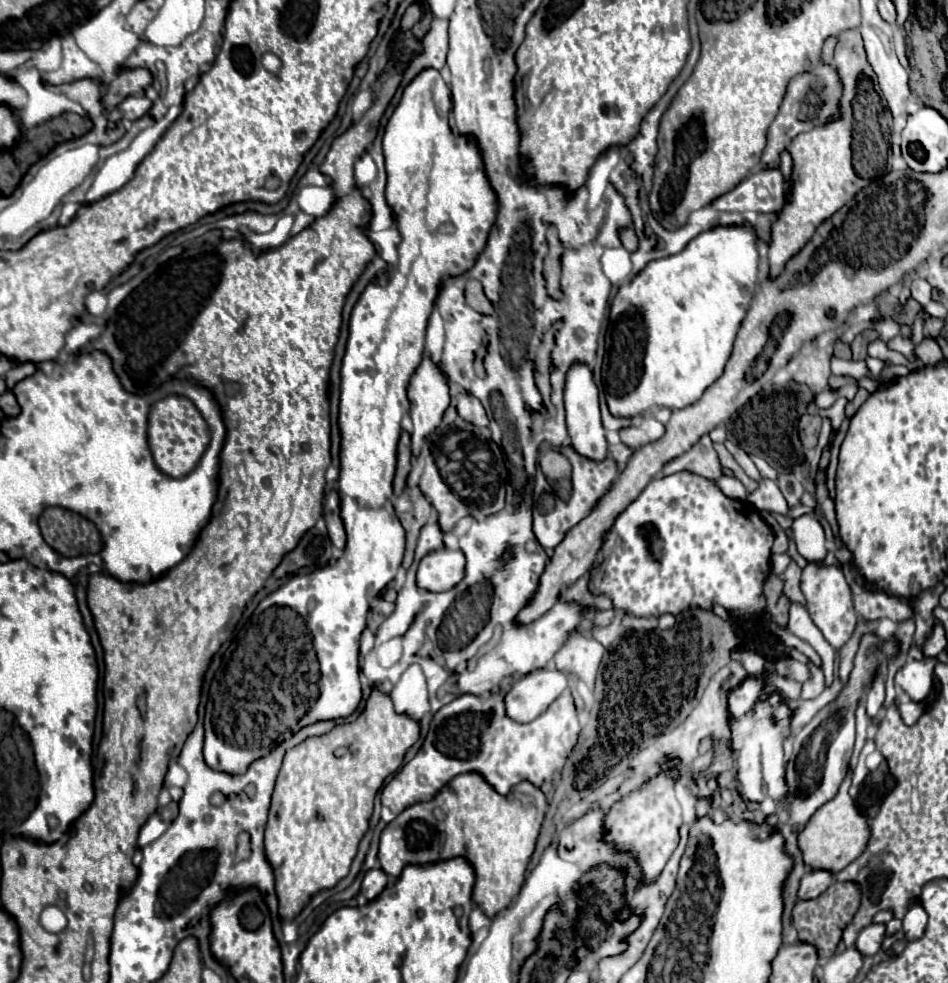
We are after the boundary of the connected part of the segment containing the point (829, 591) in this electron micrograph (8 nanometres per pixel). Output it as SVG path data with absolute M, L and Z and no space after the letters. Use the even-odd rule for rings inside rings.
M810 561L802 569L800 589L806 597L806 611L812 617L814 625L822 631L824 639L834 649L840 649L848 641L848 637L852 635L852 631L856 627L856 619L858 619L856 609L852 605L852 591L844 579L842 569L832 567L832 565L824 565L822 561Z

